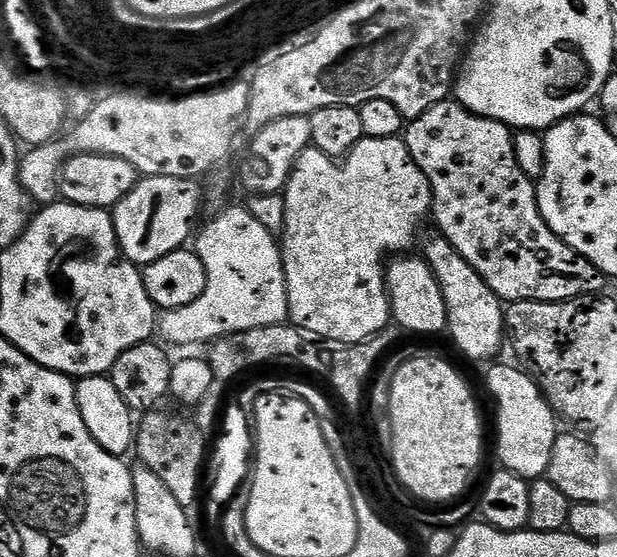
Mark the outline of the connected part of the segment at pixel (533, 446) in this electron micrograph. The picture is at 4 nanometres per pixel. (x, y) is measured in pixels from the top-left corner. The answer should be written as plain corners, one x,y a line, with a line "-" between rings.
495,366
487,374
487,386
499,409
498,465
517,476
534,480
544,477
549,468
557,437
557,415
547,401
540,383
530,373
527,374
522,374
515,366

